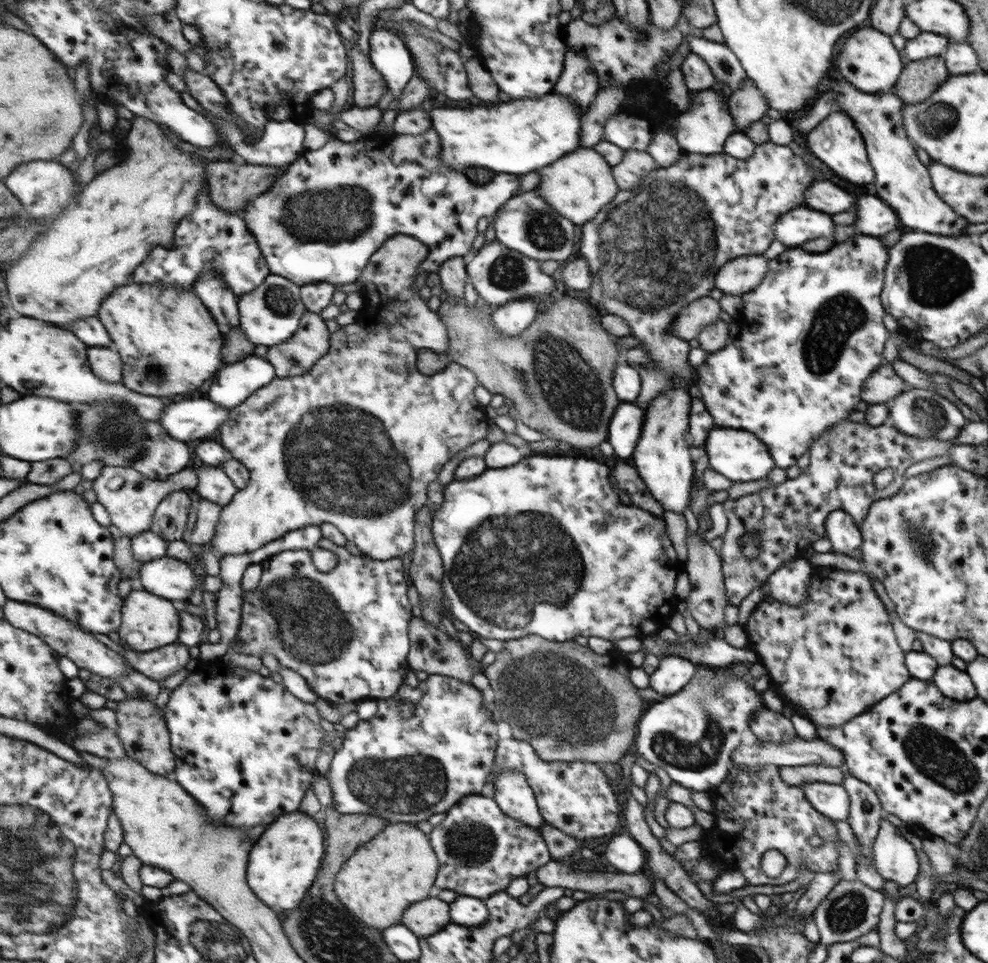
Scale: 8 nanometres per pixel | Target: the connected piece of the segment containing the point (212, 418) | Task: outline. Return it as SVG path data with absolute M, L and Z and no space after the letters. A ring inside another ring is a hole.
M207 398L185 400L167 406L159 423L169 437L182 442L208 440L211 434L221 430L231 410Z

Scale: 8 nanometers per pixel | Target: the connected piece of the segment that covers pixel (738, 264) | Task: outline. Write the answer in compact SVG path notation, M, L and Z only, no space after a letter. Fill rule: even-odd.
M762 255L739 256L719 268L714 287L722 293L742 296L763 280L768 259Z

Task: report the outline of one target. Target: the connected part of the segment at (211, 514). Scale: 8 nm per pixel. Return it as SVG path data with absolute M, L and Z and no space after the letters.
M201 499L198 504L197 520L193 530L186 534L184 540L189 544L199 546L211 543L215 539L223 509L224 506L222 504Z

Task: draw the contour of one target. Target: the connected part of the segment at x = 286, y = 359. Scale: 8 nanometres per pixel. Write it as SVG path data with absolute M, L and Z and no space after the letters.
M308 310L302 318L300 329L289 341L269 347L267 360L276 368L277 377L303 376L308 374L317 362L330 352L331 339L332 334L329 333L329 328L325 324L325 319L321 317L321 313L314 313Z

